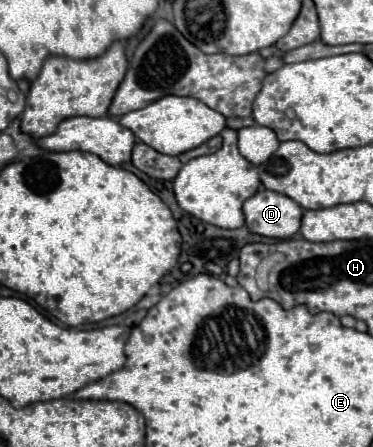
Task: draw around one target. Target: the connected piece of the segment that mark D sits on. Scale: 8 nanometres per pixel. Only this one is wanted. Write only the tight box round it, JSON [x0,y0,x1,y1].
[244,188,302,238]

